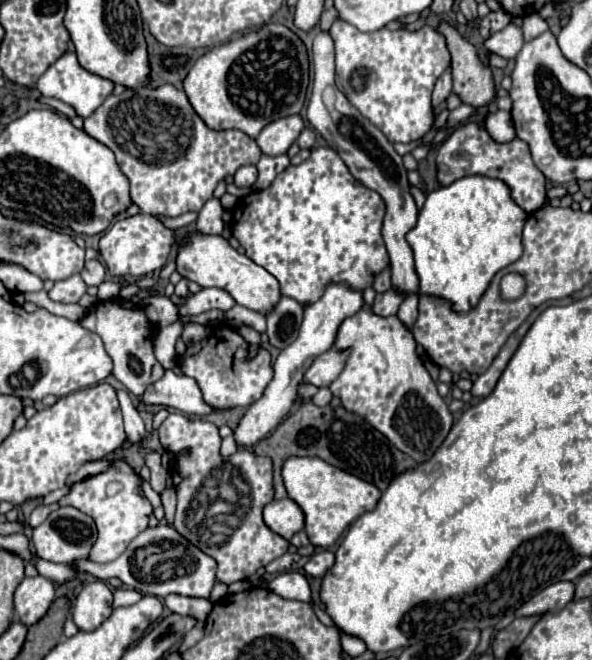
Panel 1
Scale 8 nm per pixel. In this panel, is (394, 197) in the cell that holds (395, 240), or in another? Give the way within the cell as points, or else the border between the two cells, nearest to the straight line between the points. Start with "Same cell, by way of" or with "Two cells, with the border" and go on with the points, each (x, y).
Same cell, by way of (388, 240), (395, 227)

